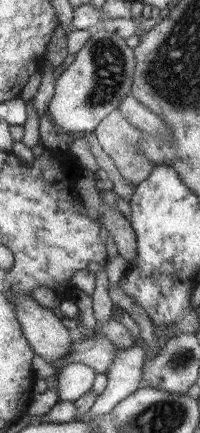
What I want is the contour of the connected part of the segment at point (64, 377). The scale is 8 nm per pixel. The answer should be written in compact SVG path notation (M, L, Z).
M67 364L57 380L59 401L75 402L94 386L96 373L85 364Z

